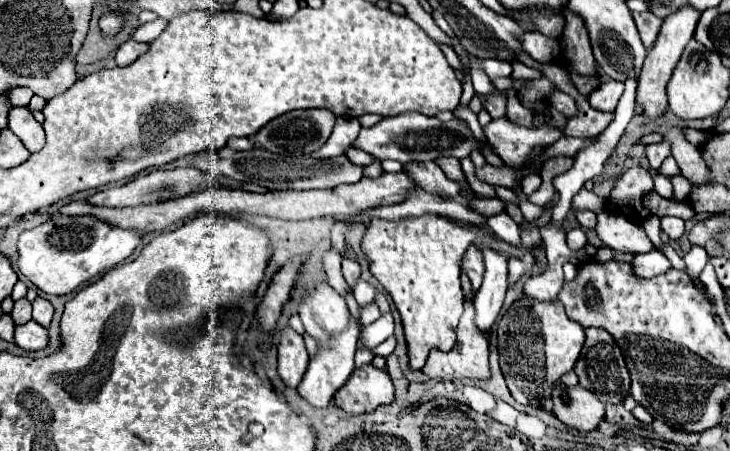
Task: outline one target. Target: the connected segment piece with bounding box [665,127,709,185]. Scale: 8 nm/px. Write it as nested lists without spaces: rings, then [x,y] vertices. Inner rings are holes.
[[[673,127],[665,133],[665,137],[673,145],[673,157],[681,169],[681,175],[691,185],[707,185],[709,183],[709,169],[705,167],[705,161],[701,159],[699,147],[691,145],[679,127]]]

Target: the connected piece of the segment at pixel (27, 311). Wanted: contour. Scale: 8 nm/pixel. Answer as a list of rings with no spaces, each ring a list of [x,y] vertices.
[[[27,299],[15,301],[15,307],[11,311],[11,317],[13,317],[15,325],[25,325],[27,321],[31,321],[31,303]]]

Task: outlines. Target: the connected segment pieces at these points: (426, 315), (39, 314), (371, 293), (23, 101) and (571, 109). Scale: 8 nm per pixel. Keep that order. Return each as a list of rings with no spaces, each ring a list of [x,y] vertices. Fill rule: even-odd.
[[[423,215],[419,219],[407,219],[407,221],[381,221],[373,219],[363,237],[363,251],[369,259],[371,273],[375,279],[385,287],[385,291],[391,295],[405,331],[407,341],[407,355],[409,355],[409,367],[421,369],[427,361],[427,355],[431,349],[439,351],[451,351],[455,345],[455,327],[463,313],[463,291],[461,291],[461,257],[467,251],[467,247],[477,239],[477,229],[467,229],[457,223],[451,223],[451,219],[441,215]]]
[[[37,299],[35,303],[33,303],[33,319],[41,325],[41,327],[49,327],[49,323],[51,323],[51,319],[53,319],[53,307],[51,307],[51,303],[47,301],[47,299]]]
[[[359,279],[359,283],[353,289],[353,297],[355,297],[355,301],[357,301],[359,307],[367,307],[369,303],[375,301],[375,289],[369,283],[365,283],[365,281]]]
[[[15,87],[13,91],[9,91],[9,95],[7,95],[7,99],[9,99],[9,105],[27,105],[29,101],[31,101],[31,97],[33,97],[33,91],[29,91],[29,89],[23,89],[23,87]]]
[[[555,91],[551,97],[549,97],[549,103],[551,107],[555,107],[559,113],[563,113],[567,119],[571,119],[575,113],[577,113],[577,103],[571,95],[563,93],[563,91]]]

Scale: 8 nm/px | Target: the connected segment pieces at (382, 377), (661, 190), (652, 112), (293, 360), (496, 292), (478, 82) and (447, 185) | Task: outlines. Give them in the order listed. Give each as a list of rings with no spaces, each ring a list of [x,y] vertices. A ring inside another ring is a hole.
[[[363,365],[353,371],[349,383],[335,395],[335,405],[349,415],[373,413],[381,405],[393,401],[393,383],[385,369]]]
[[[661,173],[655,175],[653,179],[655,179],[655,191],[665,199],[673,199],[673,187],[671,187],[669,179],[665,175],[661,175]]]
[[[683,7],[681,11],[669,15],[663,25],[661,25],[661,31],[659,31],[659,37],[657,37],[657,43],[655,47],[647,53],[647,59],[643,63],[643,69],[639,73],[639,79],[637,79],[637,99],[635,99],[635,105],[637,109],[641,109],[641,113],[649,119],[649,121],[655,121],[659,119],[665,111],[667,111],[667,93],[665,93],[665,87],[673,75],[673,69],[685,49],[685,45],[691,41],[693,37],[693,31],[695,31],[695,25],[697,25],[697,19],[699,19],[699,11],[693,11],[693,7]]]
[[[287,327],[281,335],[281,343],[277,345],[279,351],[279,367],[277,373],[283,379],[287,387],[297,387],[307,371],[309,355],[305,351],[303,337],[295,333],[291,327]]]
[[[483,249],[481,253],[485,257],[485,277],[473,305],[477,329],[489,333],[507,293],[507,259],[491,249]]]
[[[476,57],[472,58],[470,61],[470,73],[475,92],[478,94],[487,94],[497,91],[497,89],[491,85],[490,79],[481,69],[480,62],[481,59]]]
[[[433,161],[427,163],[407,163],[405,169],[413,175],[413,179],[427,191],[441,199],[451,199],[461,193],[461,183],[449,181],[441,167]]]

